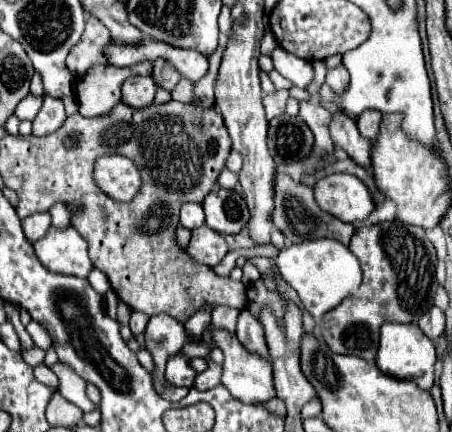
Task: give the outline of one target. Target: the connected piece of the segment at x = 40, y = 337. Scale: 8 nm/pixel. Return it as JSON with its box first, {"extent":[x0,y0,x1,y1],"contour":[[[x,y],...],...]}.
{"extent":[26,321,52,351],"contour":[[[30,321],[30,323],[26,325],[26,331],[30,333],[30,337],[32,337],[32,341],[36,343],[36,347],[40,347],[40,349],[44,349],[44,351],[48,351],[48,349],[52,347],[52,339],[50,339],[48,331],[44,331],[44,327],[40,327],[40,323]]]}

